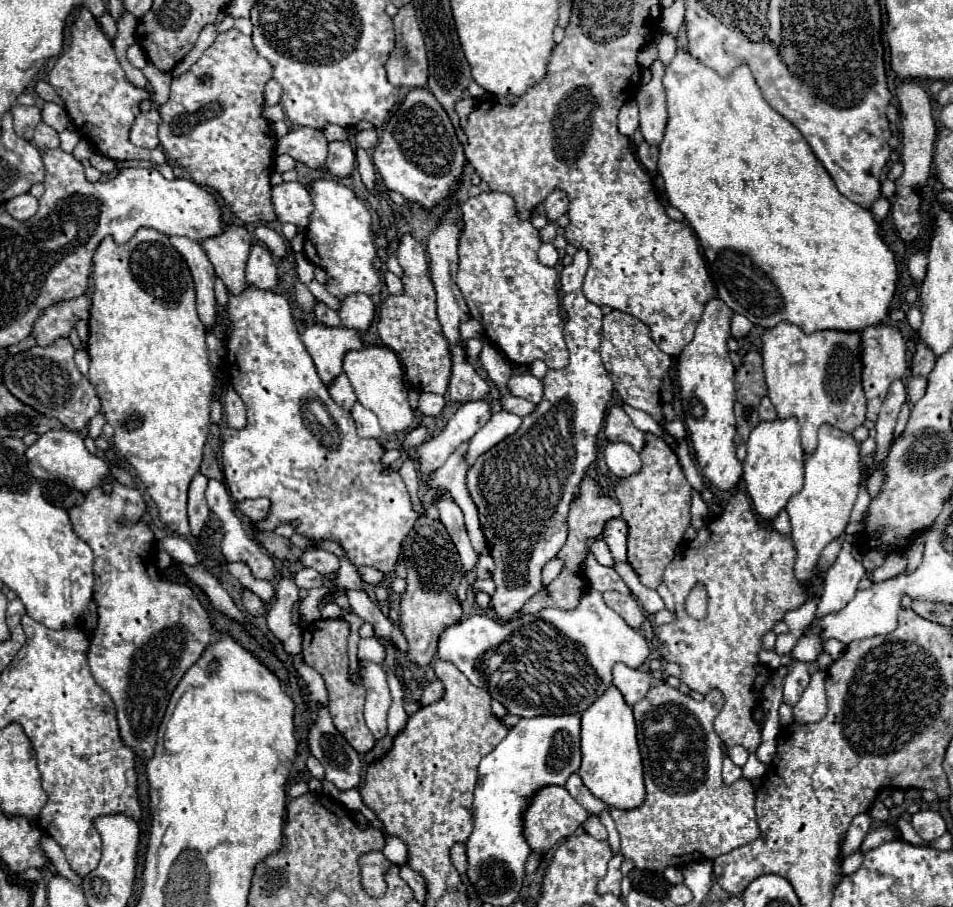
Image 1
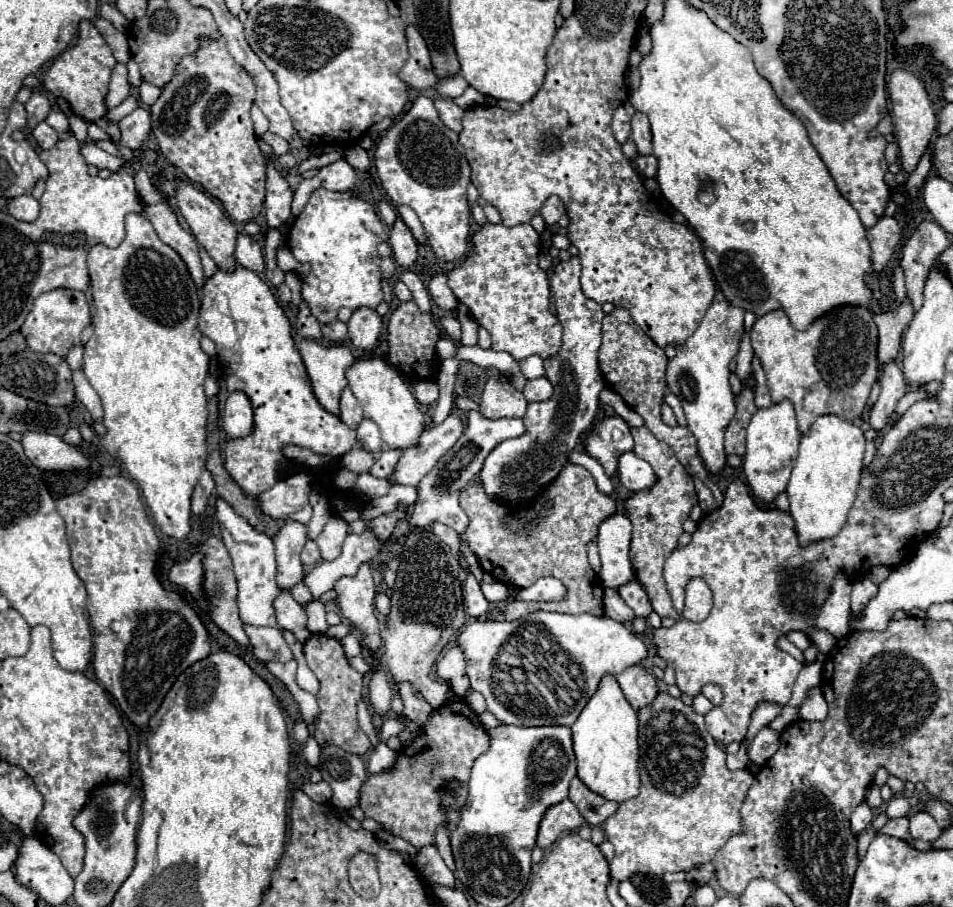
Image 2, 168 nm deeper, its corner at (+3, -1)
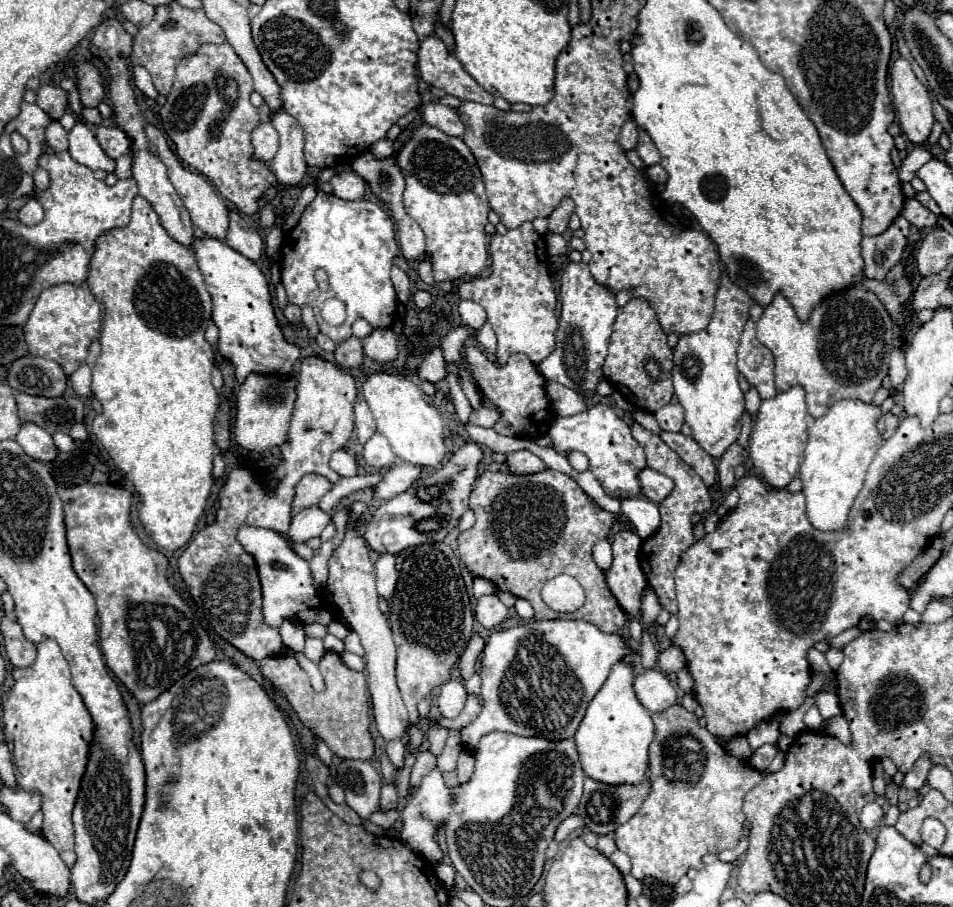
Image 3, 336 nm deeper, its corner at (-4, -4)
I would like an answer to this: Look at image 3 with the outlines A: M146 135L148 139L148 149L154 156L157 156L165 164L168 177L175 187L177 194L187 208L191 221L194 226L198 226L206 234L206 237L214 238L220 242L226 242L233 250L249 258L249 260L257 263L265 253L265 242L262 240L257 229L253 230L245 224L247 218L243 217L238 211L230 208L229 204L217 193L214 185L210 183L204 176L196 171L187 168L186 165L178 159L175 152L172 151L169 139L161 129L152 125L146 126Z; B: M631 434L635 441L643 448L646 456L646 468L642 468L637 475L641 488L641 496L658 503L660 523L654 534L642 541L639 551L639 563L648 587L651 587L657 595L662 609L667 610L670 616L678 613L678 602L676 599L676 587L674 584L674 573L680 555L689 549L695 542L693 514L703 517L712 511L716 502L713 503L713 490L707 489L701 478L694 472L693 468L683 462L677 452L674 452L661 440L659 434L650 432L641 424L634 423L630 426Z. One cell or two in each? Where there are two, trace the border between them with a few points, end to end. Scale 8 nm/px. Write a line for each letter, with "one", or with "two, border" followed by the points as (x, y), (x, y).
A: two, border (231, 209), (226, 229), (226, 241)
B: two, border (647, 467), (664, 473), (673, 482), (672, 490), (657, 502)

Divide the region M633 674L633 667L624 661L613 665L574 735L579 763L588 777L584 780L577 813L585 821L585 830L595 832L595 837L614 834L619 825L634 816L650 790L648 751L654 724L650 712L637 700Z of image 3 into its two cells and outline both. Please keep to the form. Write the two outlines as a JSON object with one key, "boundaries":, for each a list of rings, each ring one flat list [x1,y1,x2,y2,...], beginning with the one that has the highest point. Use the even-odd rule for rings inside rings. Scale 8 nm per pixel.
{"boundaries":[[[624,661,613,665,605,684,589,703,574,735,583,772,602,784,636,785,648,776,648,751,653,741,654,724,650,712,637,700,633,674,633,667]],[[591,778,584,780,584,788,579,802,577,813,581,819,585,821,585,830,595,832,594,836,612,835,619,825,630,820,643,805,645,797,650,790,650,782,646,779,641,784,629,785,621,784,619,786,611,786,610,784,602,784]]]}

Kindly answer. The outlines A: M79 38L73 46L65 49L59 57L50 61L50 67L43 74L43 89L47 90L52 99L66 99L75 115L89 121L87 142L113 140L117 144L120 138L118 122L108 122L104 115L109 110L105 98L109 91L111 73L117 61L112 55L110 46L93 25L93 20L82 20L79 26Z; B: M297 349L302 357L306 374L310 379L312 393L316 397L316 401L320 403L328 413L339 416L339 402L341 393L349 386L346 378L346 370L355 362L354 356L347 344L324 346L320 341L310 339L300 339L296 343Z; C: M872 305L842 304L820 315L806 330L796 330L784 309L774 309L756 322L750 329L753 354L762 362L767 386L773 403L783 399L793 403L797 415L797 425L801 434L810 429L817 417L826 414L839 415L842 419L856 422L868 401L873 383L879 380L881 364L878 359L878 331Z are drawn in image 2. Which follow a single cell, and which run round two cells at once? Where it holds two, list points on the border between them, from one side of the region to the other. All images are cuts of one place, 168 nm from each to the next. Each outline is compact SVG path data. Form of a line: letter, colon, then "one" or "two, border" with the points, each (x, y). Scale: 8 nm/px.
A: two, border (89, 122), (95, 122), (110, 138)
B: one
C: one

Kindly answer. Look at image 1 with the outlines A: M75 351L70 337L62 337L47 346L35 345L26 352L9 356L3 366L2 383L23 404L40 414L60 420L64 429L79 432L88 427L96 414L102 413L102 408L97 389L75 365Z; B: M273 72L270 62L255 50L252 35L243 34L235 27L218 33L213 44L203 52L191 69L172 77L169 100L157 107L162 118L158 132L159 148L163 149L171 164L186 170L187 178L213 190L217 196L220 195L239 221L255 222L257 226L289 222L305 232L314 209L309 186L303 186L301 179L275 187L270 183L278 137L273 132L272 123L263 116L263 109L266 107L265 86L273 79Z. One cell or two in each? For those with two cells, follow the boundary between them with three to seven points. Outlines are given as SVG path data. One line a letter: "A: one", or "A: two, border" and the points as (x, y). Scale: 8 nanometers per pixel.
A: one
B: two, border (272, 187), (271, 198), (277, 223)

